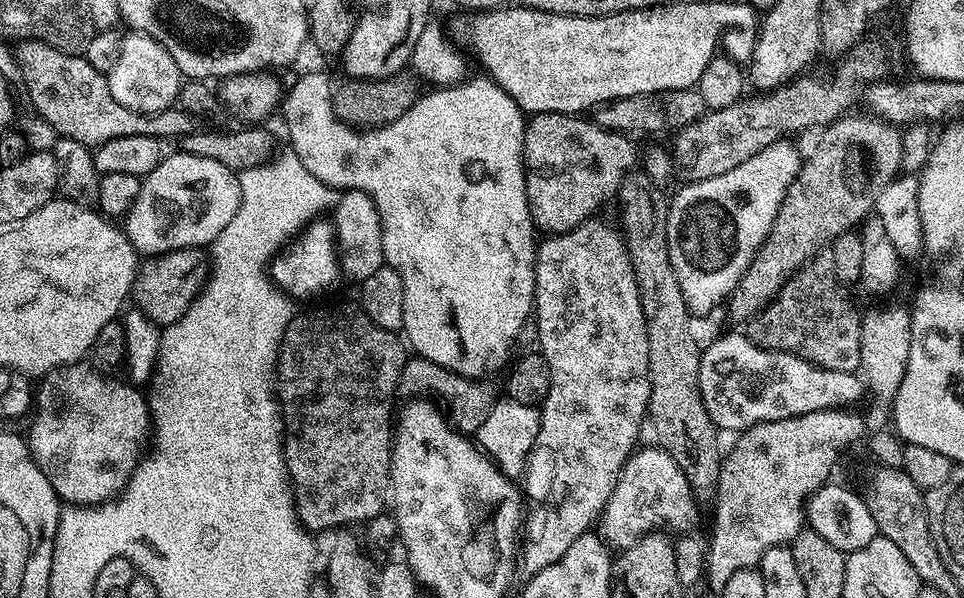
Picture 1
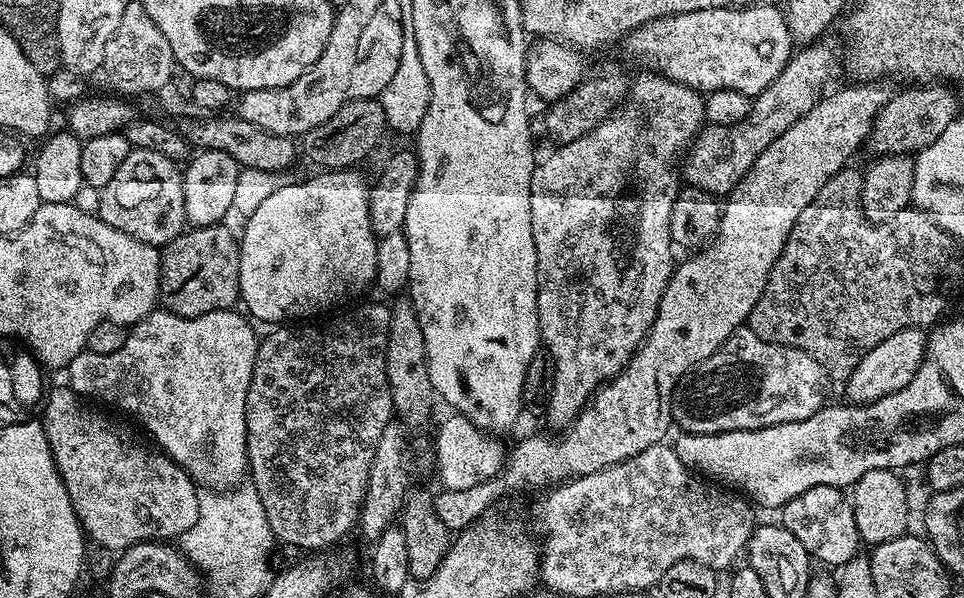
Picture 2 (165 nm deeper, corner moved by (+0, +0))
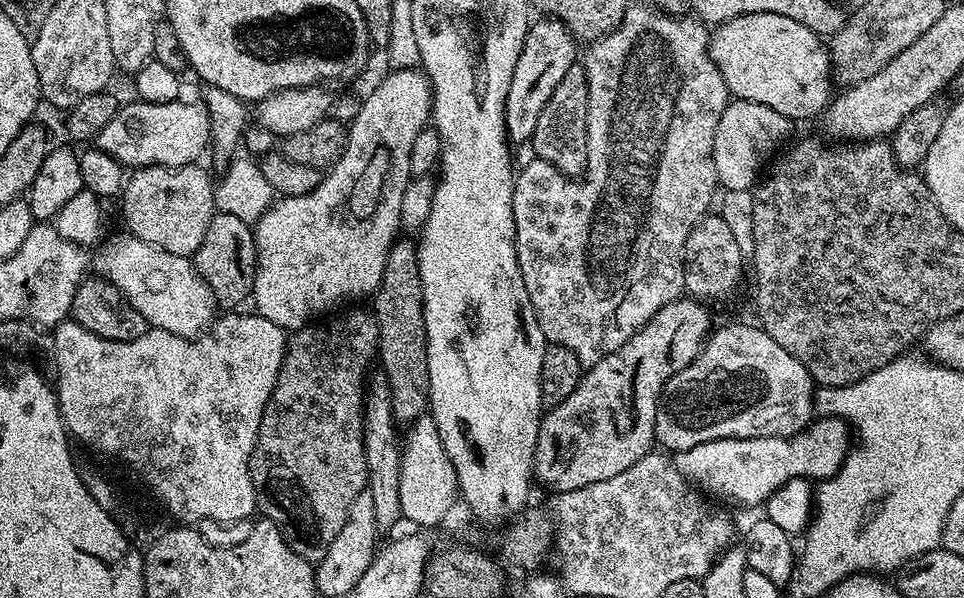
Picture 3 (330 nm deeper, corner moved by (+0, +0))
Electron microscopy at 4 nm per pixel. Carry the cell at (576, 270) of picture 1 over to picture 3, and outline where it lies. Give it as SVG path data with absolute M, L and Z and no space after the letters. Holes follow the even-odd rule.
M651 3L648 4L631 4L619 26L591 41L587 45L588 53L585 56L583 53L584 73L588 76L588 169L584 172L584 180L571 180L567 171L558 169L545 160L532 158L521 172L519 169L515 173L512 183L516 253L524 289L526 294L530 294L538 326L548 344L561 344L566 346L566 350L574 350L574 354L578 354L578 362L585 369L602 362L606 354L614 354L614 350L626 343L639 328L646 326L646 322L650 322L650 318L654 318L654 314L658 314L662 306L685 295L684 247L687 235L709 215L711 208L708 207L711 206L712 199L714 204L718 196L718 181L714 170L714 130L718 130L718 118L722 118L722 110L726 110L730 103L730 93L718 66L712 61L712 55L708 53L709 29L691 14L662 12Z

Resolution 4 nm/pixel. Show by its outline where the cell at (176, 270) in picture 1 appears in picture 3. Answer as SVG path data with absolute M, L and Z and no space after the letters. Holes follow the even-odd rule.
M217 212L206 230L206 238L202 238L202 246L198 246L194 257L196 273L210 286L217 305L224 310L232 310L243 300L247 301L252 295L254 278L256 277L256 238L253 225L242 222L242 218L234 218L234 214Z

